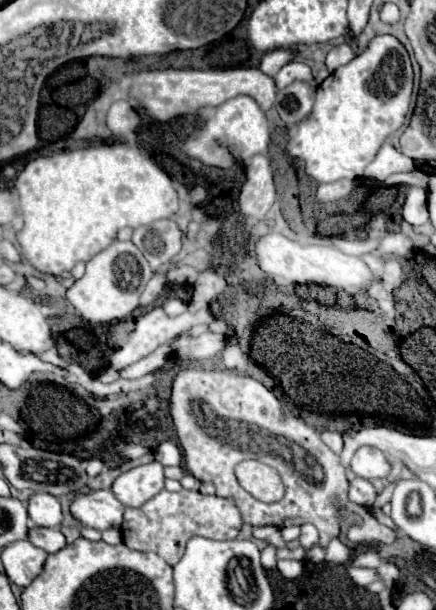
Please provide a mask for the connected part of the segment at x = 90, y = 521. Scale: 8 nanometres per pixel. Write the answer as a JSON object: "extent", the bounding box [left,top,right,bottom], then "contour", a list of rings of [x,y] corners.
{"extent":[70,490,124,532],"contour":[[[110,490],[76,494],[70,510],[84,526],[100,532],[106,528],[120,528],[124,520],[124,504],[118,502]]]}

